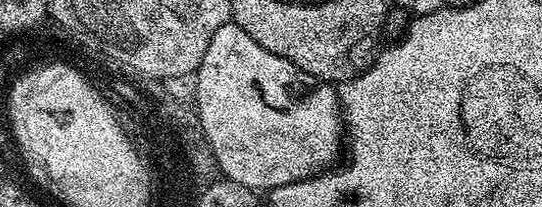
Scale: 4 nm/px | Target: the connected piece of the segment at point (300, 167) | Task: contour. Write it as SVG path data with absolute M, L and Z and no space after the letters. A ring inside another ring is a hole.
M230 23L219 27L219 31L215 31L215 39L211 39L211 47L207 47L207 55L203 55L203 63L197 68L196 76L198 119L209 143L210 151L214 153L215 162L228 180L254 191L268 191L275 187L283 187L287 183L315 177L338 164L339 158L337 156L340 153L342 156L343 153L343 114L338 90L328 81L320 81L318 77L307 75L307 71L295 67L295 63L287 63L287 59L279 59L279 55L271 55L271 51L259 47L259 43L255 43L251 39L251 35L247 35L247 31L243 31L243 27Z

